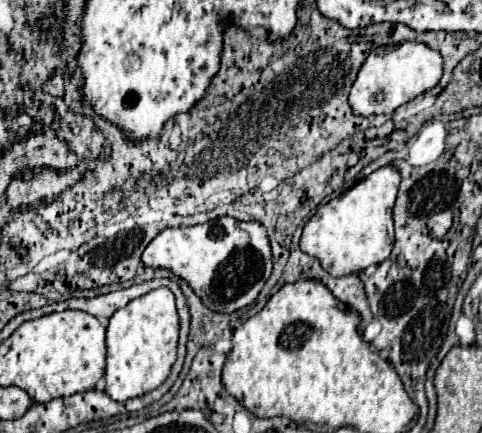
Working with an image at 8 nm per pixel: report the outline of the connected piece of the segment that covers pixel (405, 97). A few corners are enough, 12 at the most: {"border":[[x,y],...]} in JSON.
{"border":[[420,42],[368,54],[356,116],[392,114],[434,88],[442,56]]}

